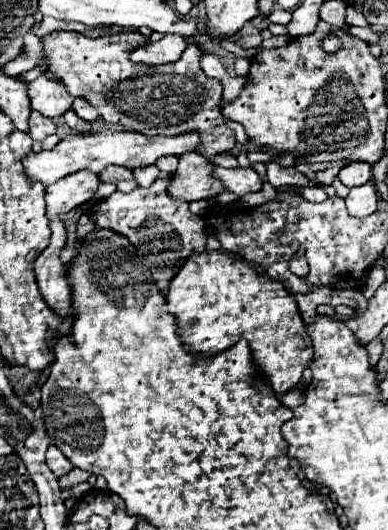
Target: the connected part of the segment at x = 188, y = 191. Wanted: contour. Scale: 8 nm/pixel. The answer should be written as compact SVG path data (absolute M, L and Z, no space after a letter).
M196 153L180 155L180 163L168 191L172 197L182 201L214 199L218 193L224 191L224 185L220 183L220 179L212 175L216 165L210 161L204 161L194 167L194 155Z

